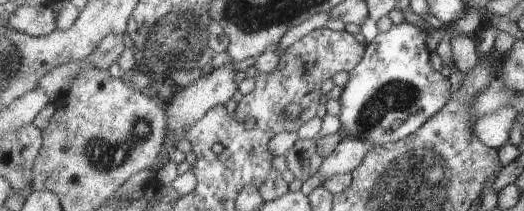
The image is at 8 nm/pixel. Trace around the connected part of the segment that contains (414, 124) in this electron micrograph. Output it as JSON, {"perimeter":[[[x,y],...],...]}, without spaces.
{"perimeter":[[[403,22],[366,44],[364,58],[348,73],[349,79],[341,92],[342,114],[339,117],[347,133],[372,141],[376,146],[397,143],[422,128],[450,102],[453,95],[450,80],[430,64],[430,52],[426,50],[428,33],[426,28]]]}

